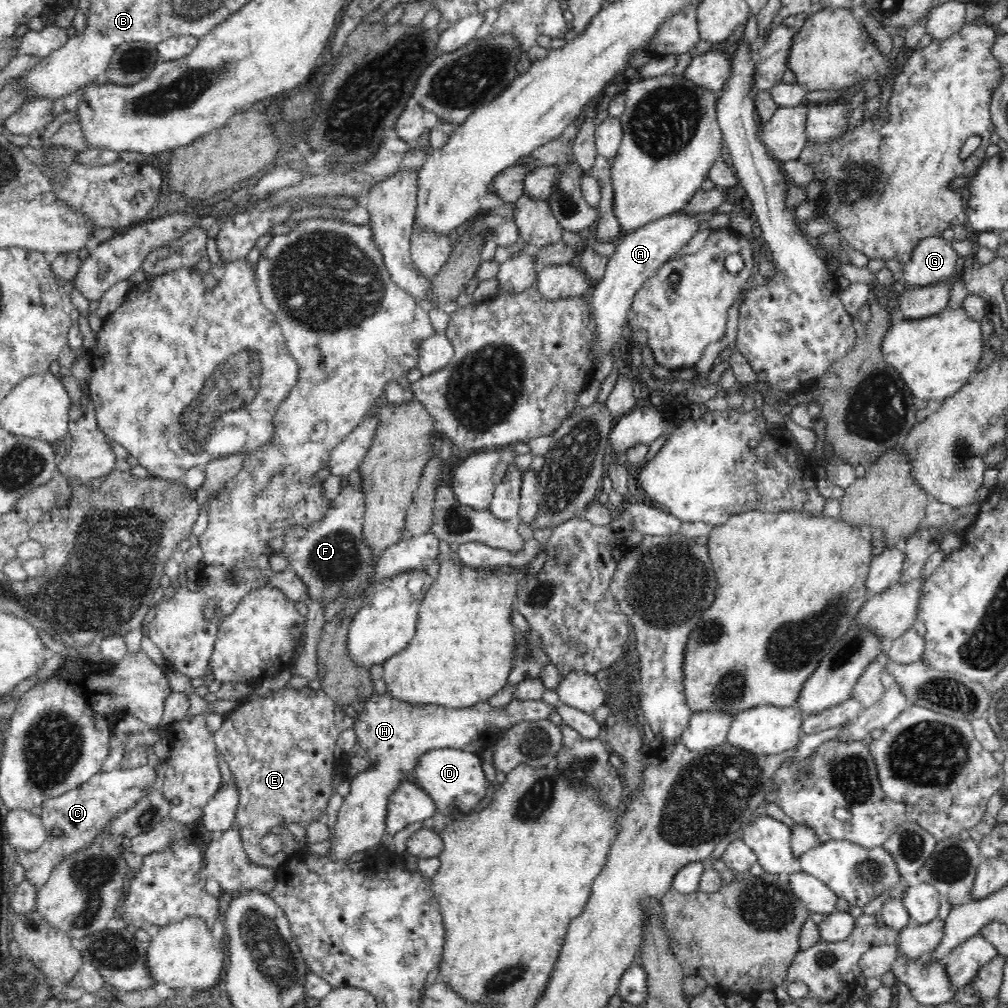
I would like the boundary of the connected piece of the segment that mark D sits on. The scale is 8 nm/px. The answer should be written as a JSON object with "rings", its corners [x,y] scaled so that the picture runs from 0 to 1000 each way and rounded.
{"rings":[[[456,743],[427,744],[423,746],[411,768],[411,777],[423,783],[435,799],[435,806],[443,808],[466,808],[484,786],[484,772],[476,750]]]}

